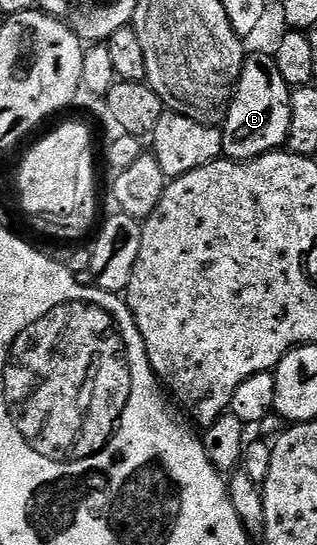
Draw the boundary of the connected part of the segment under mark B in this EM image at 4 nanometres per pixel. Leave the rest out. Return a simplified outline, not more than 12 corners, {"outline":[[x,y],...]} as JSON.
{"outline":[[272,53],[245,59],[225,112],[234,162],[280,151],[291,87]]}

